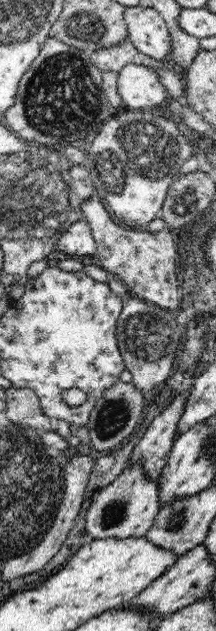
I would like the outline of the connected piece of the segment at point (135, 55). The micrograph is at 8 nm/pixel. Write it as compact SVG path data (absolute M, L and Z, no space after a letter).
M129 41L97 50L90 58L102 72L119 73L127 64L149 66L153 63L152 57L141 53L134 43Z

